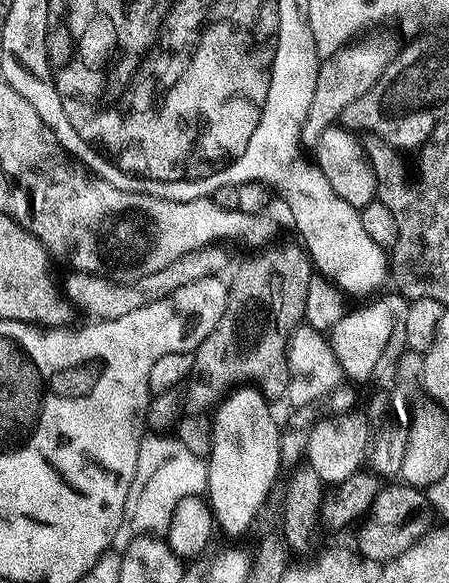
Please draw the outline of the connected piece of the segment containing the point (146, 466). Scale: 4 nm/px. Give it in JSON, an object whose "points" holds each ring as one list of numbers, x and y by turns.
{"points":[[150,432,139,438,136,476,132,476,132,488,126,501,132,518,134,514,134,523,125,527,125,537,158,536,165,532,170,527,170,514,176,512,176,504,180,504,184,496,206,494,206,468,204,458,188,452,176,436]]}

